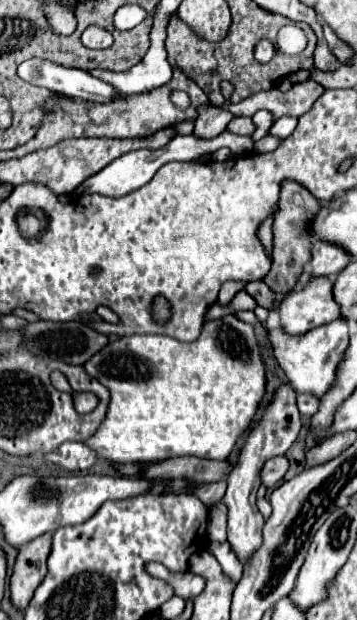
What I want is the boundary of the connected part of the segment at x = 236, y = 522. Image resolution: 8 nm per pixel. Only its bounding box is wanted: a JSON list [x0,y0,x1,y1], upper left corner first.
[223,383,301,563]

